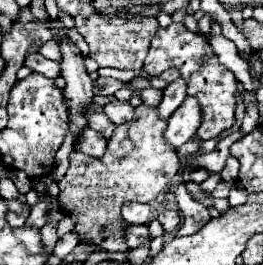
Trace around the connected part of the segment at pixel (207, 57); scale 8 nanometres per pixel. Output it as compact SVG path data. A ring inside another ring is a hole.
M172 23L168 29L160 27L152 39L152 47L144 61L143 69L151 77L156 77L168 67L180 69L182 77L188 83L188 95L196 97L202 105L204 117L202 117L201 125L196 133L200 139L214 139L218 133L222 133L224 129L230 129L234 125L236 77L224 65L218 63L218 59L212 53L212 47L204 35L188 31L182 23Z

